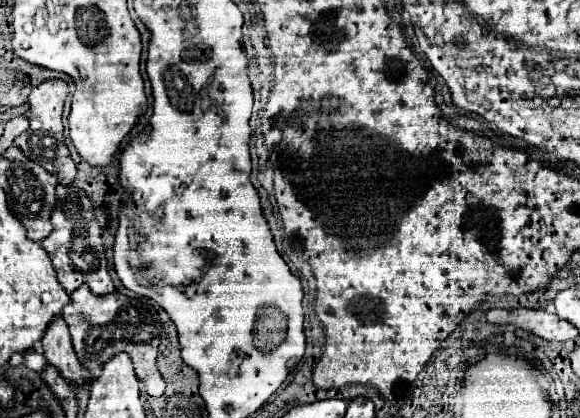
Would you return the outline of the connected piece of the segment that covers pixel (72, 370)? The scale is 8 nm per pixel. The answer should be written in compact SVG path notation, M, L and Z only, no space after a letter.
M57 316L47 326L47 332L43 334L41 342L43 342L43 352L45 352L47 362L53 364L63 374L63 378L67 378L73 384L81 384L93 378L89 370L83 368L75 356L67 322L63 320L63 316Z

